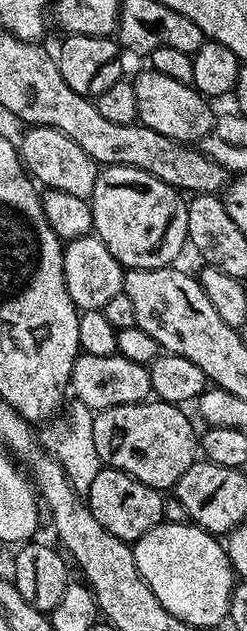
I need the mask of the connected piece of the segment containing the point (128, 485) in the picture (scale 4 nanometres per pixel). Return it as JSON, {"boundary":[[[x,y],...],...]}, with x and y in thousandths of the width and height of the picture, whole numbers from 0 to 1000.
{"boundary":[[[405,743],[397,754],[381,754],[381,767],[348,778],[348,794],[364,811],[381,811],[397,830],[413,830],[429,843],[462,843],[478,856],[522,862],[547,862],[579,846],[607,843],[607,837],[668,826],[668,784],[490,745]]]}

